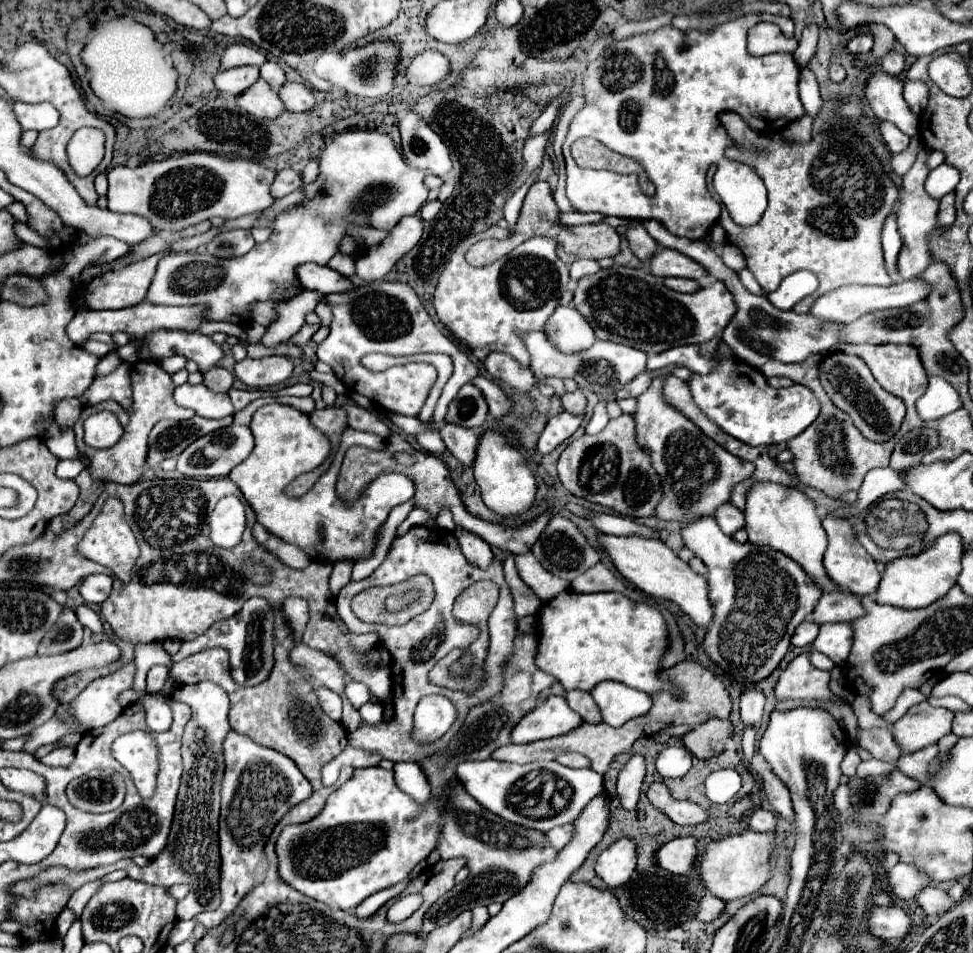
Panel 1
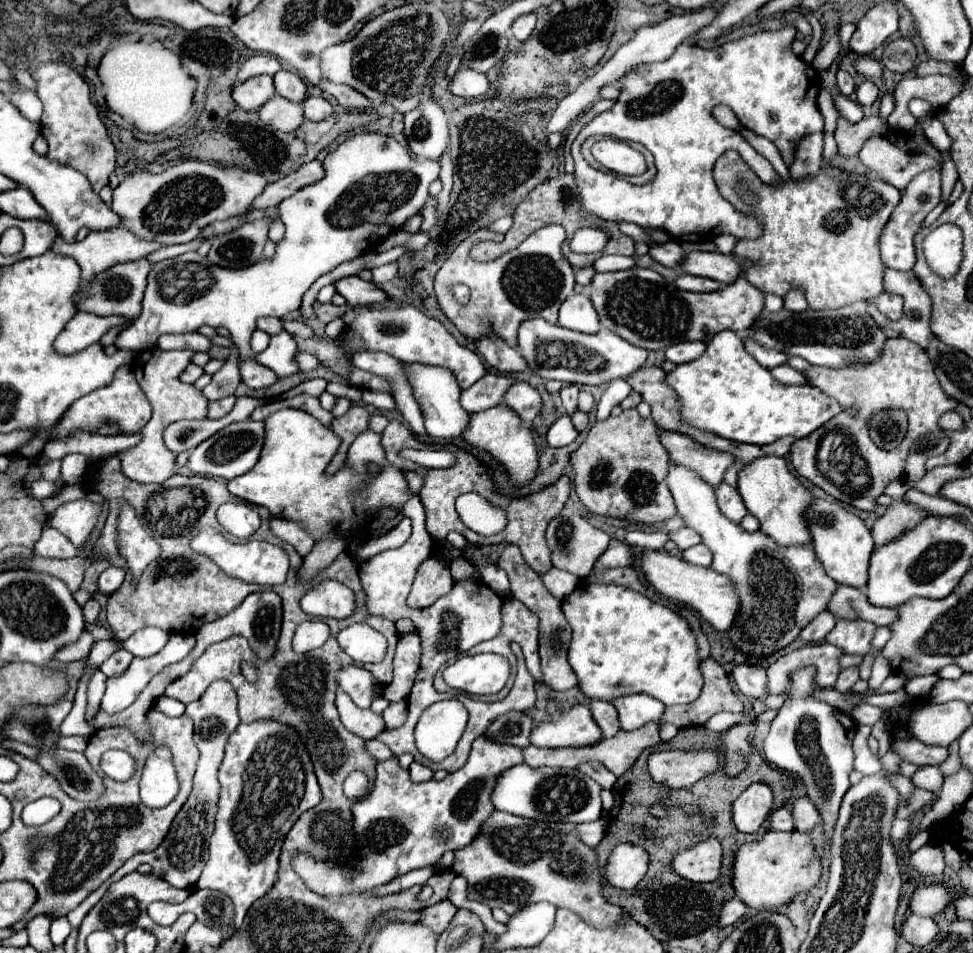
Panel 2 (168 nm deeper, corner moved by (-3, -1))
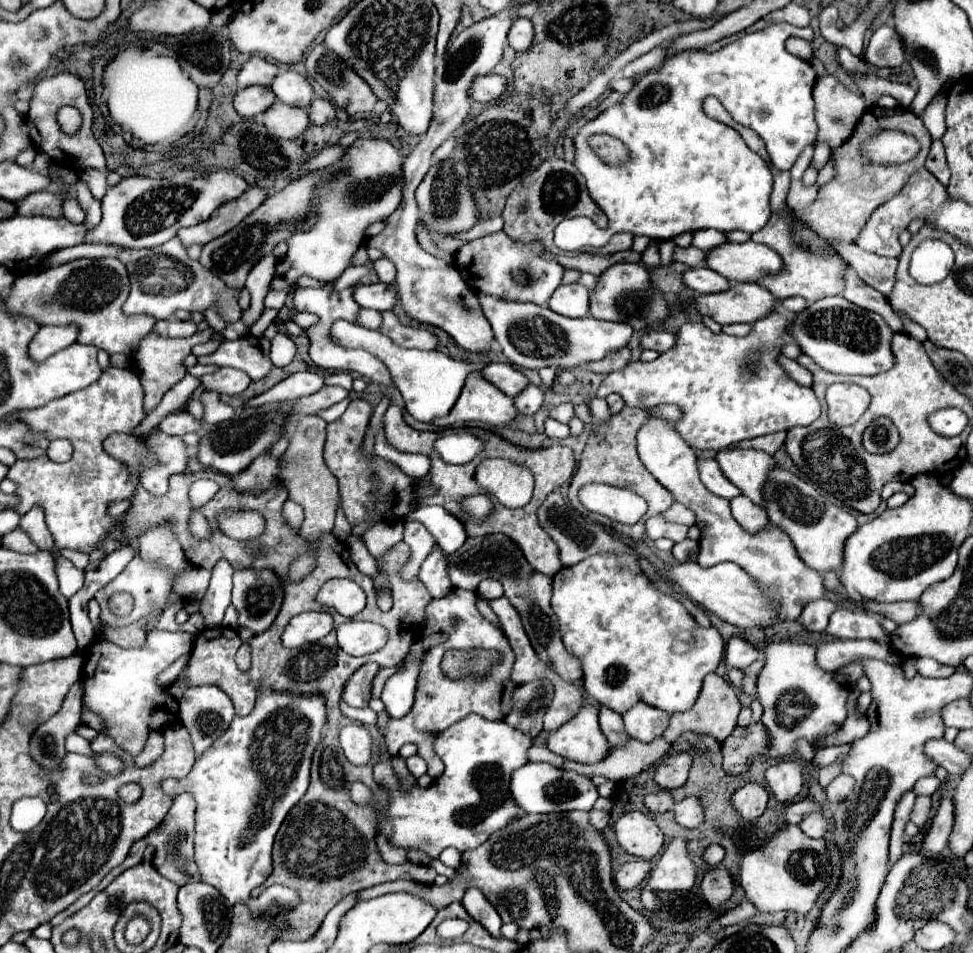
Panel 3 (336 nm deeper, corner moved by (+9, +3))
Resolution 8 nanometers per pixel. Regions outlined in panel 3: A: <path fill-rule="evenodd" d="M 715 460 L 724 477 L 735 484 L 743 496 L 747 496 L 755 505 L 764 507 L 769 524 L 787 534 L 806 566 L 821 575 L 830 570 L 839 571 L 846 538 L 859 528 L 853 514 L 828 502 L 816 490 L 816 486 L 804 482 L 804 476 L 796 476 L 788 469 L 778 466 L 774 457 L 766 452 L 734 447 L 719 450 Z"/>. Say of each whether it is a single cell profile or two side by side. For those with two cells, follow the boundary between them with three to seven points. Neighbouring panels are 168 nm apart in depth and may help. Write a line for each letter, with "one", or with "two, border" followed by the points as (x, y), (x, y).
A: two, border (775, 463), (768, 471), (761, 489), (763, 505)

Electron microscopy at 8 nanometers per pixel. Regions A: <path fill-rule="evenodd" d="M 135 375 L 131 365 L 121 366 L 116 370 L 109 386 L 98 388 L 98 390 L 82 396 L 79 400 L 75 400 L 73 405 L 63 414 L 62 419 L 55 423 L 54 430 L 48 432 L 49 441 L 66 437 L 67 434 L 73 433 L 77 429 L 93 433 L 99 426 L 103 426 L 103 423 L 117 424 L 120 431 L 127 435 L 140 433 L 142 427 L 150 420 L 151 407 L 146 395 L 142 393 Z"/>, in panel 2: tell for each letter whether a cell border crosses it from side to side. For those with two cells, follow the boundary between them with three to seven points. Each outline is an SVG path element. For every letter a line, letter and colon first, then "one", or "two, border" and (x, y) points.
A: one

